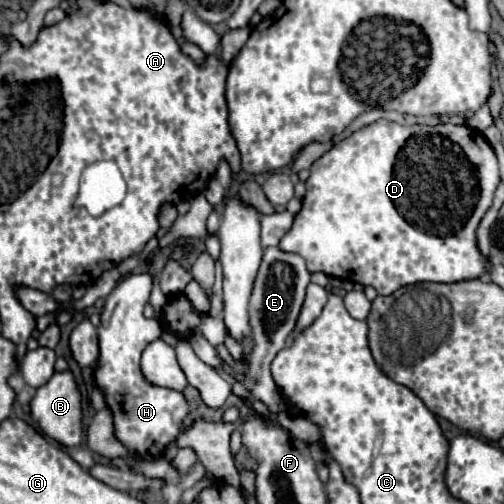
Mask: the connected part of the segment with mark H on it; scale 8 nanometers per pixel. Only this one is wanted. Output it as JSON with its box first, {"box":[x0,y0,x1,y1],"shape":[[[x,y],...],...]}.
{"box":[95,273,189,459],"shape":[[[131,273],[105,297],[101,325],[97,327],[101,355],[95,379],[105,393],[109,409],[113,411],[117,439],[133,457],[141,459],[159,459],[165,447],[183,431],[183,419],[189,415],[187,401],[179,391],[147,383],[139,369],[143,349],[161,337],[159,321],[145,319],[143,315],[151,287],[151,273]]]}

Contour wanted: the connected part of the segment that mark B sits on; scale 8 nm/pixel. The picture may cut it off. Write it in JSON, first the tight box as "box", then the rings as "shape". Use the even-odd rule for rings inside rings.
{"box":[31,371,83,447],"shape":[[[55,371],[53,377],[41,385],[31,401],[31,417],[41,427],[45,435],[55,439],[57,443],[65,447],[77,447],[83,441],[83,423],[81,423],[81,393],[77,389],[73,373],[67,371]]]}

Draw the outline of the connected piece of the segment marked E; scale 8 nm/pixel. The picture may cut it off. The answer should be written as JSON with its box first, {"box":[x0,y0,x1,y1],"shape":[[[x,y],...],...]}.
{"box":[243,247,311,413],"shape":[[[267,247],[263,253],[263,261],[259,273],[253,283],[253,293],[249,299],[249,321],[251,321],[251,339],[253,349],[243,359],[245,377],[243,385],[251,393],[251,401],[261,401],[271,413],[279,413],[283,409],[283,399],[279,389],[271,377],[271,361],[275,355],[287,345],[291,333],[295,331],[299,311],[305,301],[305,289],[311,281],[311,273],[305,267],[303,257],[297,253],[281,251],[279,247]]]}

